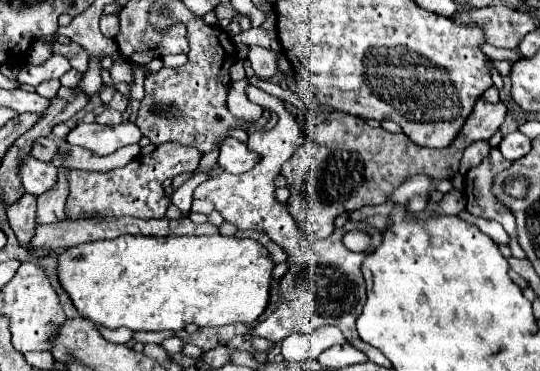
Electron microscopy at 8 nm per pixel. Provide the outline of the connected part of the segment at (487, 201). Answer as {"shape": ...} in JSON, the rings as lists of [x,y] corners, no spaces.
{"shape":[[[491,149],[491,153],[469,173],[465,175],[465,199],[467,199],[467,211],[475,217],[485,217],[485,219],[495,219],[503,225],[509,237],[517,237],[515,231],[515,217],[513,213],[499,203],[499,199],[493,195],[493,181],[499,171],[505,171],[511,165],[499,149]]]}

